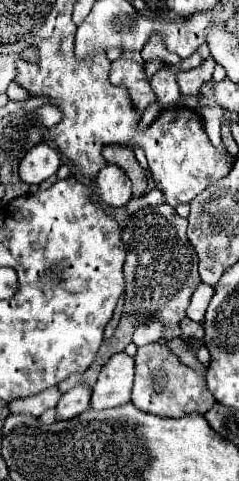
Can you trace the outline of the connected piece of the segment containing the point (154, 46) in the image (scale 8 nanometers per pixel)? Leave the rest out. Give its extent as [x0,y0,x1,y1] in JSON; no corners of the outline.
[141,34,181,66]

